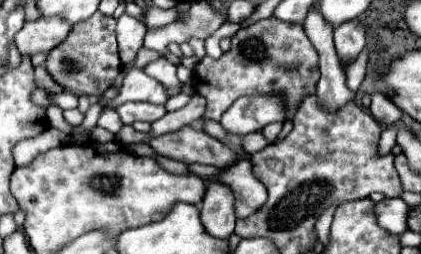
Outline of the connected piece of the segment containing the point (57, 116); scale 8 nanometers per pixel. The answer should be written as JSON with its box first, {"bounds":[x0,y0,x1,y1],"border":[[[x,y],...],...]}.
{"bounds":[47,106,72,135],"border":[[[51,106],[47,109],[47,120],[51,127],[55,127],[63,131],[67,135],[71,135],[72,126],[65,121],[63,117],[63,110],[58,106]]]}

